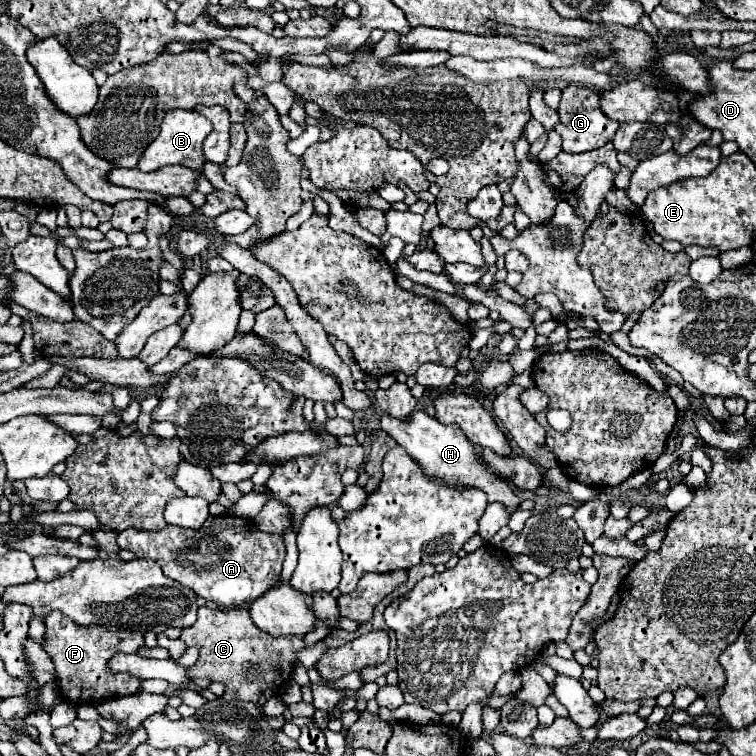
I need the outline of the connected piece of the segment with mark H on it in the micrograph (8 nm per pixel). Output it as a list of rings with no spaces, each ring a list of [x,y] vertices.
[[[414,410],[408,418],[394,418],[390,414],[380,416],[382,430],[392,436],[424,470],[426,474],[438,478],[448,486],[474,486],[488,494],[488,502],[502,502],[510,512],[520,504],[520,498],[500,480],[478,456],[478,448],[464,436],[464,432],[454,424],[442,424],[436,418],[428,416],[424,410]]]

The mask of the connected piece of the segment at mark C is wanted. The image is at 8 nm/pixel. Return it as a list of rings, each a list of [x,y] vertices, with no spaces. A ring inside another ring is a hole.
[[[198,608],[198,620],[194,626],[182,628],[180,640],[186,646],[200,646],[200,658],[190,668],[190,678],[208,678],[224,682],[226,686],[226,702],[240,698],[240,700],[258,700],[260,694],[268,688],[278,688],[284,682],[284,676],[292,676],[298,662],[298,650],[304,650],[304,636],[302,638],[286,638],[286,636],[272,636],[264,630],[258,630],[248,614],[248,608]],[[246,664],[260,664],[262,674],[258,680],[248,682],[242,676],[242,666]]]

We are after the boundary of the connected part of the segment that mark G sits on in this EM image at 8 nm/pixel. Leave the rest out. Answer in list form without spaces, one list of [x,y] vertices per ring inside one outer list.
[[[574,84],[566,86],[562,90],[562,100],[560,100],[560,106],[556,112],[560,116],[560,122],[554,126],[554,132],[558,132],[562,138],[562,150],[570,152],[570,154],[590,152],[590,150],[604,146],[606,142],[610,142],[614,138],[614,132],[620,126],[618,122],[614,122],[612,118],[606,118],[606,114],[602,114],[600,92],[594,92],[586,86],[574,86]]]

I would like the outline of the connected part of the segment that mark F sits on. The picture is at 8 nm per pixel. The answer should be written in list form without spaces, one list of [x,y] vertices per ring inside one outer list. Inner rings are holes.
[[[50,612],[44,622],[48,640],[44,644],[44,650],[52,656],[52,662],[56,666],[56,682],[64,700],[70,700],[74,704],[94,704],[112,696],[128,696],[138,692],[140,678],[132,674],[114,674],[106,668],[106,662],[116,652],[136,652],[140,646],[144,646],[142,632],[110,632],[102,626],[78,626],[60,612]]]

